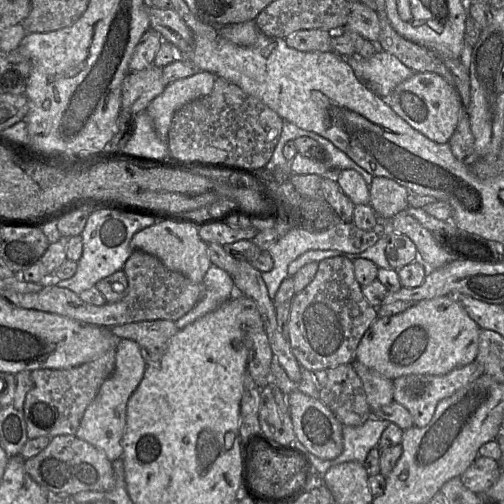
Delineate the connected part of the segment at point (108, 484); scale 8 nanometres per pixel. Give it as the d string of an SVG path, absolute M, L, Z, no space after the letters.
M59 435L38 455L24 462L26 473L51 494L58 497L73 496L82 491L107 492L115 486L112 462L106 454L75 435Z

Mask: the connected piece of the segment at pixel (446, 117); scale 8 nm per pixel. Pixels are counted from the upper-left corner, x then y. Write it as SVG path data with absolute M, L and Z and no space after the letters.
M415 72L410 78L397 85L384 99L412 128L438 144L449 143L464 110L455 86L433 72Z

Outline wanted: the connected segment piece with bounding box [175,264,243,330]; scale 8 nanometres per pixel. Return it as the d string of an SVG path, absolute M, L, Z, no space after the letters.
M214 264L209 267L201 283L203 298L188 313L175 321L179 330L214 311L230 298L243 295L237 293L232 276Z

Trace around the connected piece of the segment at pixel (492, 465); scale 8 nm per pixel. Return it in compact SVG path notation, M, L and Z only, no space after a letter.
M478 455L460 478L467 489L480 494L495 483L500 472L501 468L497 460Z

